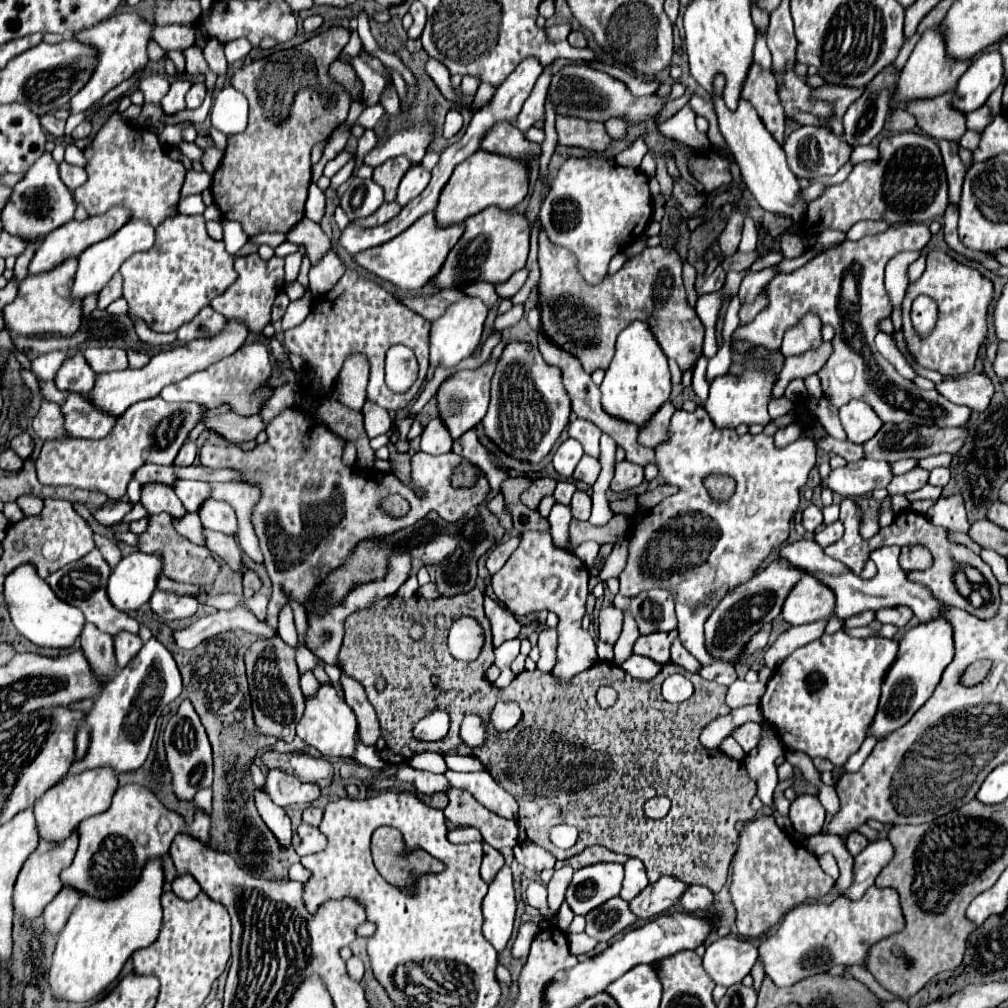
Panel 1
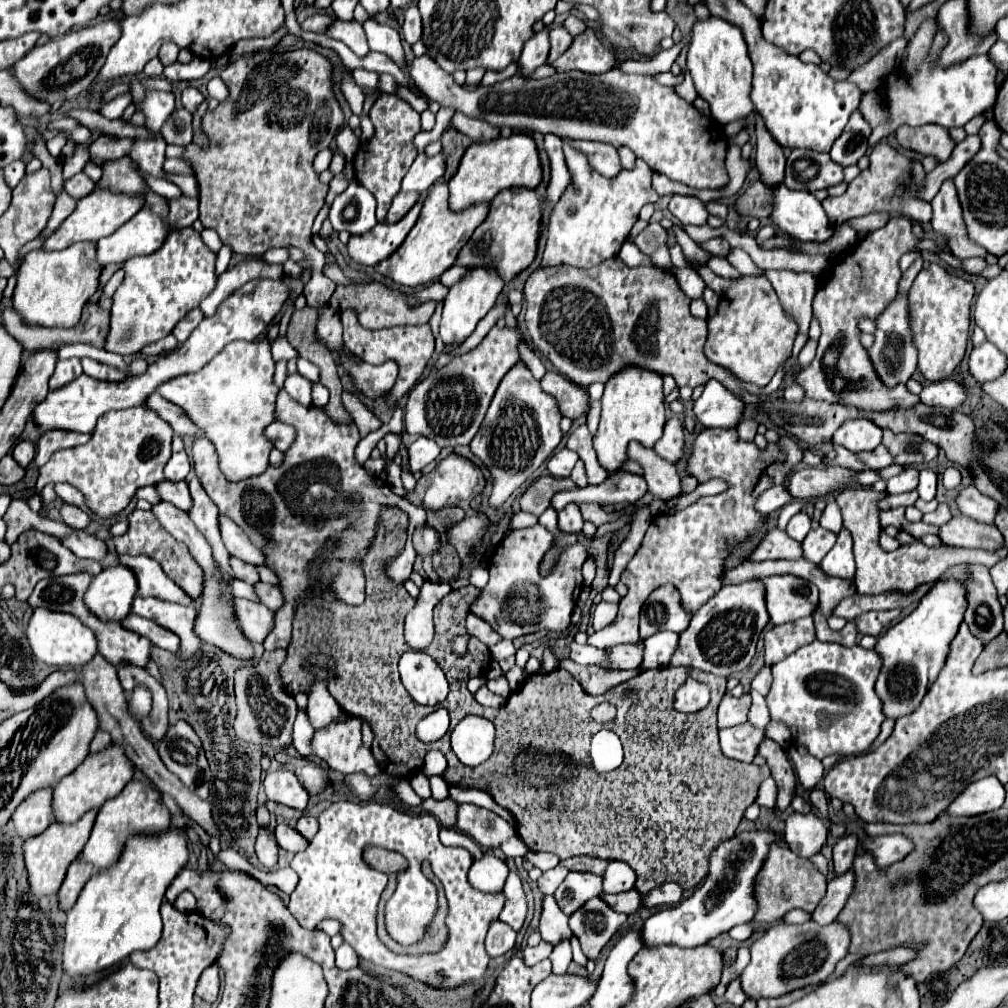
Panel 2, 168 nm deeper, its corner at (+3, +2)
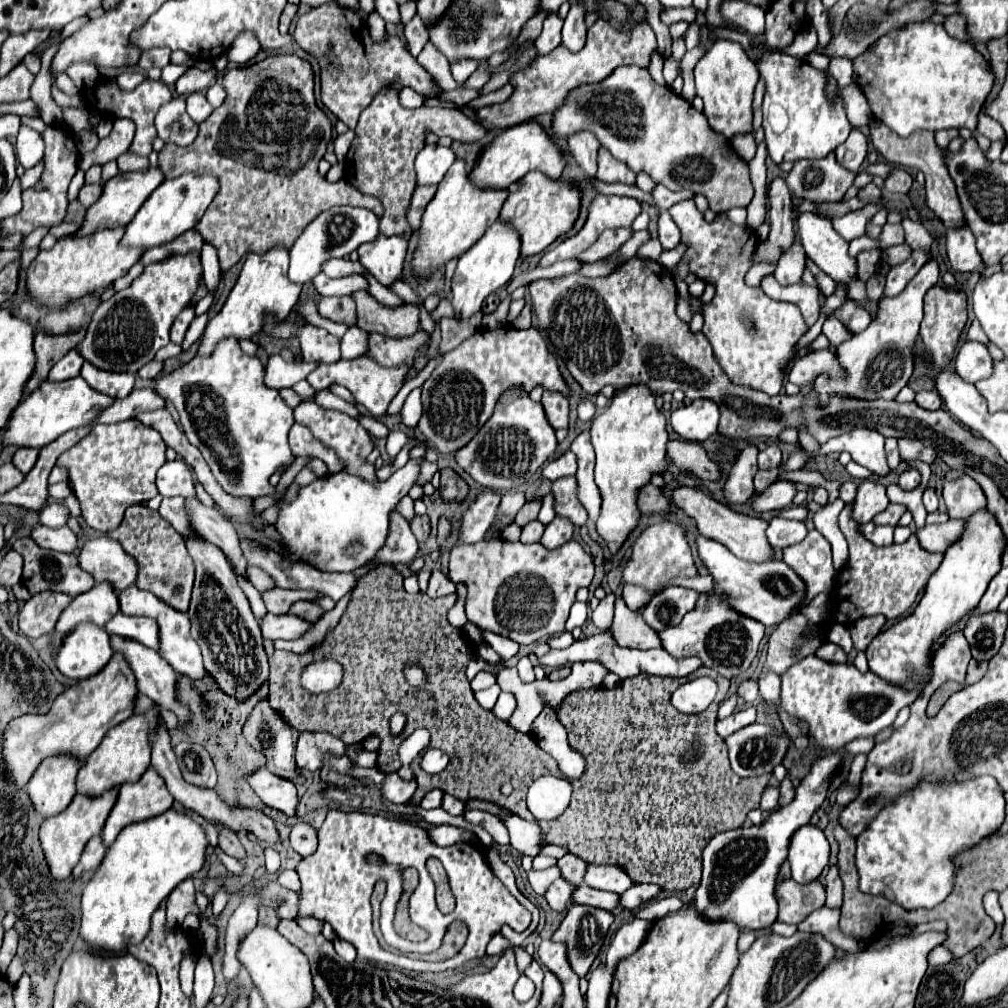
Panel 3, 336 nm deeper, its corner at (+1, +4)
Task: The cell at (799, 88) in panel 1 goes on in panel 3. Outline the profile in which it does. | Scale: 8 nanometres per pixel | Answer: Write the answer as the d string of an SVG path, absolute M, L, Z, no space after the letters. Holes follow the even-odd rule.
M750 35L750 47L758 53L756 69L766 83L762 113L762 129L766 133L768 155L774 163L796 159L820 159L844 143L850 133L850 121L846 117L844 99L836 89L834 99L828 97L828 73L810 67L804 59L792 57L780 49L772 49L760 37Z

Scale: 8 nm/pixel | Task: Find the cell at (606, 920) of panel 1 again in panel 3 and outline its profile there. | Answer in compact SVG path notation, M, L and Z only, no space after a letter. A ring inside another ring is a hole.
M572 903L568 915L552 935L554 941L568 943L570 965L580 977L584 977L592 967L612 921L614 915L610 911Z

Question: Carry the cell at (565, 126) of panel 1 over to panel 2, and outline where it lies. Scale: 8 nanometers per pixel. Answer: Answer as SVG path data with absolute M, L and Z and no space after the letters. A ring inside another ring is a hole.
M564 139L564 143L570 143L578 151L582 151L588 157L590 165L604 177L614 177L618 175L618 171L622 171L618 151L612 145L598 141L570 141L570 139Z

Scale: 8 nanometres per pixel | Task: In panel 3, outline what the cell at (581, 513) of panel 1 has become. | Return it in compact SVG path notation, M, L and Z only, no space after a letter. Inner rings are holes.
M556 517L544 531L542 535L542 545L546 545L548 549L556 549L558 545L562 545L564 541L570 541L572 539L572 533L574 533L574 525L568 517Z

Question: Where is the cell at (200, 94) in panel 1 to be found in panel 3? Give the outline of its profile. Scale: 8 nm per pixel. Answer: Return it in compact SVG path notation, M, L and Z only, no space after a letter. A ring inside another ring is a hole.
M200 91L190 93L190 95L186 97L186 105L188 105L188 115L190 115L196 123L204 121L204 119L214 111L214 109L210 107L210 103L206 101L206 95L200 93Z

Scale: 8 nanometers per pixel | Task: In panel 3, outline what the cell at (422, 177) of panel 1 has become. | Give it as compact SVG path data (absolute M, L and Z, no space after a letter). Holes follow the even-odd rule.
M426 145L416 157L416 175L418 175L416 183L438 185L454 161L456 157L450 147Z

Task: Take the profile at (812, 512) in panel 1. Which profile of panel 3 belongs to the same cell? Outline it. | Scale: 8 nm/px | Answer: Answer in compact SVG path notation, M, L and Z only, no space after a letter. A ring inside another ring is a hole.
M774 517L770 521L770 527L768 527L768 541L776 549L784 549L784 547L796 545L796 543L804 541L806 535L808 535L808 529L806 529L806 525L802 521Z

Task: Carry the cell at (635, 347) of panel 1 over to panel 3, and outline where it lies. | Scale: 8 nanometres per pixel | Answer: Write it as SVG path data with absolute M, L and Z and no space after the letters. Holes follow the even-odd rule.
M630 385L618 389L608 409L594 417L590 435L596 449L596 485L602 493L602 511L596 525L608 549L616 553L640 517L636 489L644 487L652 473L666 469L666 417L656 407L656 397L648 385Z

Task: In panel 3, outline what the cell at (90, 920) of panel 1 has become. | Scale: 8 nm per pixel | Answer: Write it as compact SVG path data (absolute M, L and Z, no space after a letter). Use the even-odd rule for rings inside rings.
M174 809L124 827L82 893L80 937L108 955L126 953L128 945L140 943L148 935L152 913L162 899L180 881L194 877L202 869L206 845L204 829Z

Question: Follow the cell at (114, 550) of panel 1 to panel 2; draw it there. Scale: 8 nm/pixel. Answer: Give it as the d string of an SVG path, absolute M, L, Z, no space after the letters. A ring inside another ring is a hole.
M76 531L66 537L60 537L60 543L82 559L96 559L98 561L108 553L104 541L96 539L94 535L86 533L86 531Z

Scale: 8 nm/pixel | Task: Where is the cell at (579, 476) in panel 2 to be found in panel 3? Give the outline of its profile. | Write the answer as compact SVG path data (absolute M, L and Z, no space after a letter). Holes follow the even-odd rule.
M564 477L558 479L552 485L552 493L556 495L556 513L568 517L576 527L582 527L588 521L588 511L584 509L584 505L578 499L578 485L576 485L576 477Z

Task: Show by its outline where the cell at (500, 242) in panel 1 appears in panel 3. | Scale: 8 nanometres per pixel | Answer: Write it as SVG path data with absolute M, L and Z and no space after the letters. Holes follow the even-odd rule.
M538 171L528 173L508 189L508 199L502 207L500 221L512 225L522 241L520 255L530 257L542 253L558 235L564 235L576 221L580 209L580 193L564 181L554 181Z

